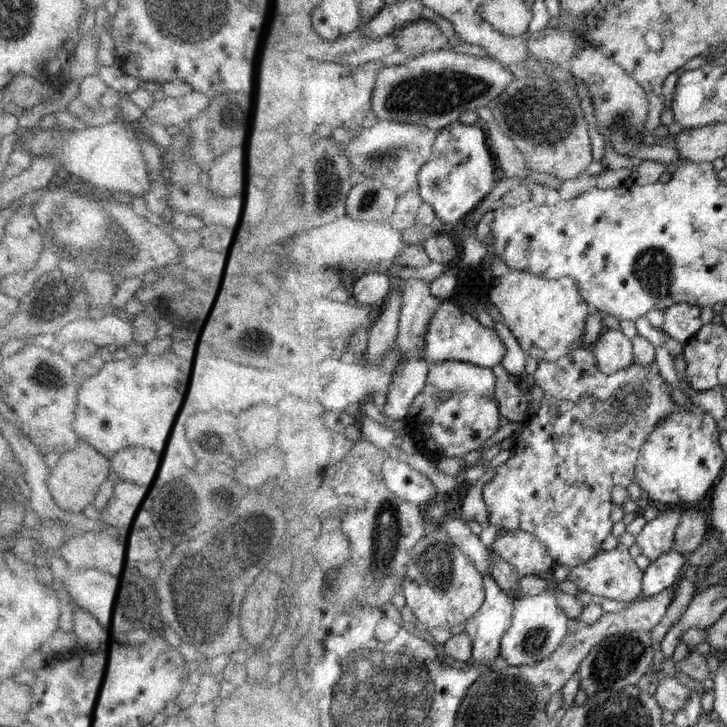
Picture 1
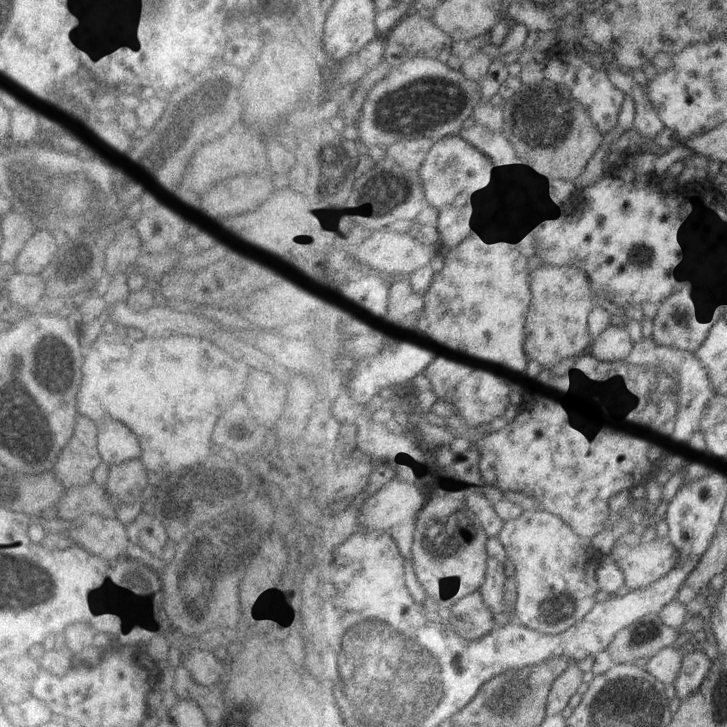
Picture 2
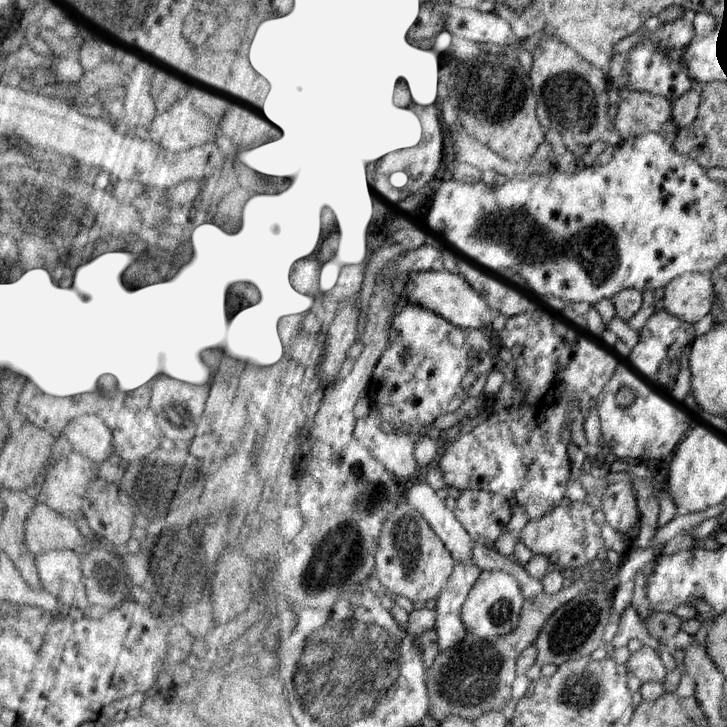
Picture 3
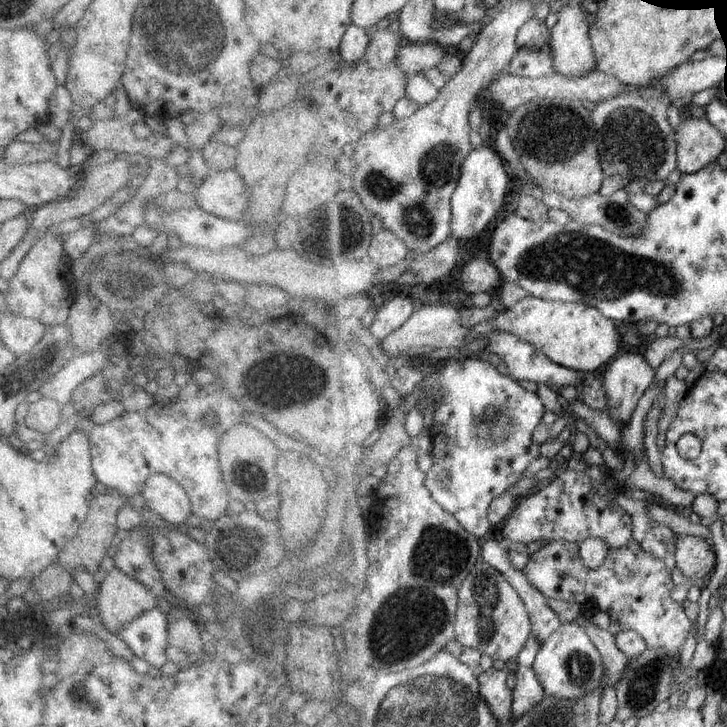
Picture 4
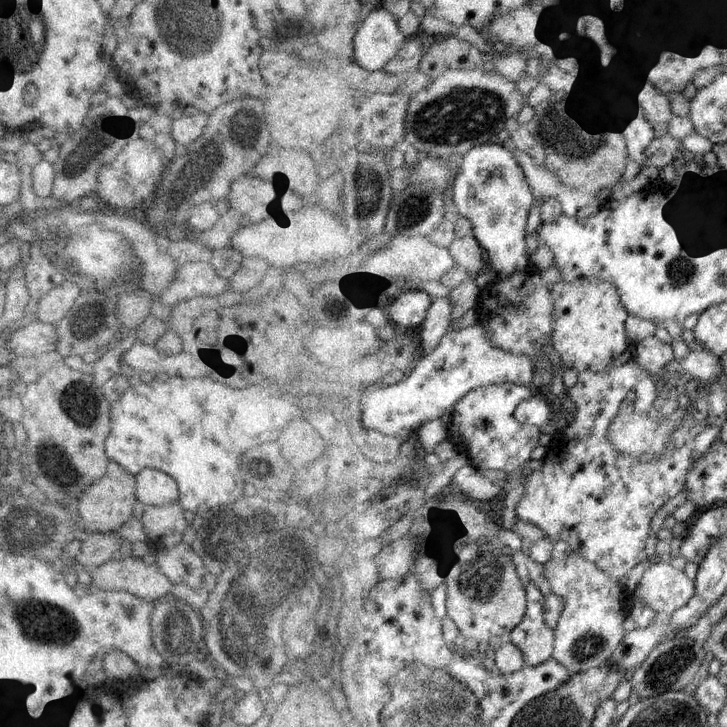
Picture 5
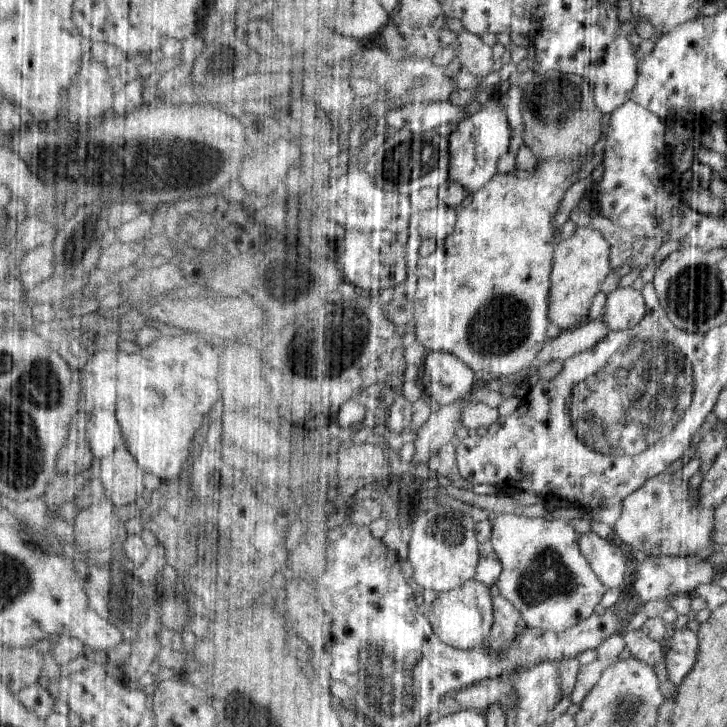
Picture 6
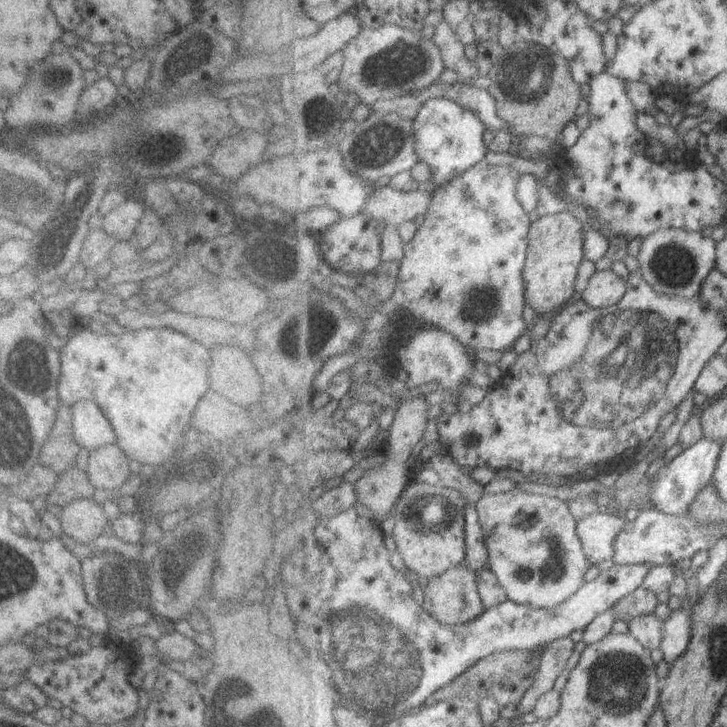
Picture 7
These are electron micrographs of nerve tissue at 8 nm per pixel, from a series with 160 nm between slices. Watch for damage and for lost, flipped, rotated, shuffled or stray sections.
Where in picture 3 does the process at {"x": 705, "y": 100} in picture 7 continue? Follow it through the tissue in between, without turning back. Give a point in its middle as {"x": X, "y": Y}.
{"x": 641, "y": 114}

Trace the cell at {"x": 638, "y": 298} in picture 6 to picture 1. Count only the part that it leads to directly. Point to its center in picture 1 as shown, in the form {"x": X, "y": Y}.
{"x": 614, "y": 351}

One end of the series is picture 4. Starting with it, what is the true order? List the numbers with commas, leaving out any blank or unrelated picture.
4, 3, 1, 5, 2, 7, 6

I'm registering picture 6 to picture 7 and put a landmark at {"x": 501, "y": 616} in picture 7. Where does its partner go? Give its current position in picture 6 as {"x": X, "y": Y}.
{"x": 511, "y": 643}

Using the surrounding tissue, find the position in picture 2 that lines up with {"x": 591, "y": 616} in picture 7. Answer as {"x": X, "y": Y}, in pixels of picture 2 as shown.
{"x": 604, "y": 640}

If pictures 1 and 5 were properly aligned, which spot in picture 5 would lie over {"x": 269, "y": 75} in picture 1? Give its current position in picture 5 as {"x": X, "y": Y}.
{"x": 311, "y": 104}

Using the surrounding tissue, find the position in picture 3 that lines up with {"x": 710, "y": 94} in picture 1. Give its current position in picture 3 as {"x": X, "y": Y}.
{"x": 656, "y": 61}

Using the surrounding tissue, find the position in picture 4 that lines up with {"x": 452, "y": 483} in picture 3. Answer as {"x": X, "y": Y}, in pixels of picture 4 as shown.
{"x": 525, "y": 531}

